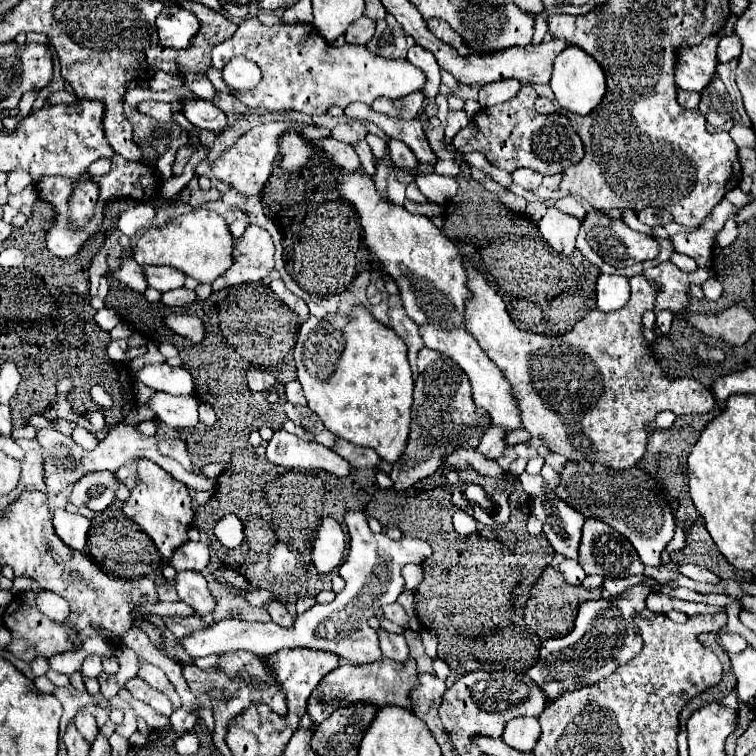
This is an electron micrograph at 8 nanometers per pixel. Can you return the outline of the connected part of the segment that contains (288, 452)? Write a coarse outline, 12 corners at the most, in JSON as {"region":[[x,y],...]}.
{"region":[[276,430],[266,456],[286,468],[346,478],[350,462],[334,450]]}

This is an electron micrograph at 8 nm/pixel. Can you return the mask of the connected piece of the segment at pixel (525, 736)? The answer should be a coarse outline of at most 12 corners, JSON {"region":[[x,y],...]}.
{"region":[[514,718],[502,740],[520,752],[532,752],[540,736],[536,718]]}

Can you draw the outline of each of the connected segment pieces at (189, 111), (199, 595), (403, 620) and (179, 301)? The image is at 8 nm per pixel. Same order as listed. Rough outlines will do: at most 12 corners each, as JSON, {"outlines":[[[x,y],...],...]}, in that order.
{"outlines":[[[184,100],[182,114],[204,128],[224,128],[226,114],[206,100]],[[178,572],[180,600],[198,616],[212,614],[216,600],[202,575]],[[398,602],[384,606],[384,618],[408,626],[408,616]],[[176,288],[162,294],[162,304],[176,308],[196,300],[194,290]]]}

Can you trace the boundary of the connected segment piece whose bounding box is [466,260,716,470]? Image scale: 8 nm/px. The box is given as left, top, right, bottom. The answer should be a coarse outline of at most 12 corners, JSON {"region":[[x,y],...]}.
{"region":[[468,260],[466,330],[524,430],[568,460],[632,468],[658,412],[706,414],[642,338],[656,290],[570,332],[512,322]]}

